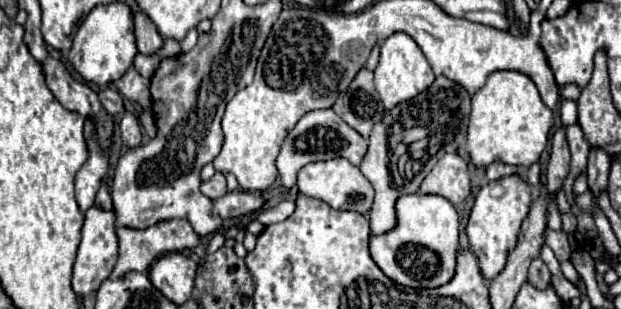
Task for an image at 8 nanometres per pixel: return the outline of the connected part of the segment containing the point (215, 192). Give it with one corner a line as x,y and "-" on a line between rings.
216,172
210,180
202,182
200,190
202,190
204,196
208,196
208,198
212,198
212,200
224,196
224,194
226,194
226,176
224,176
222,172

